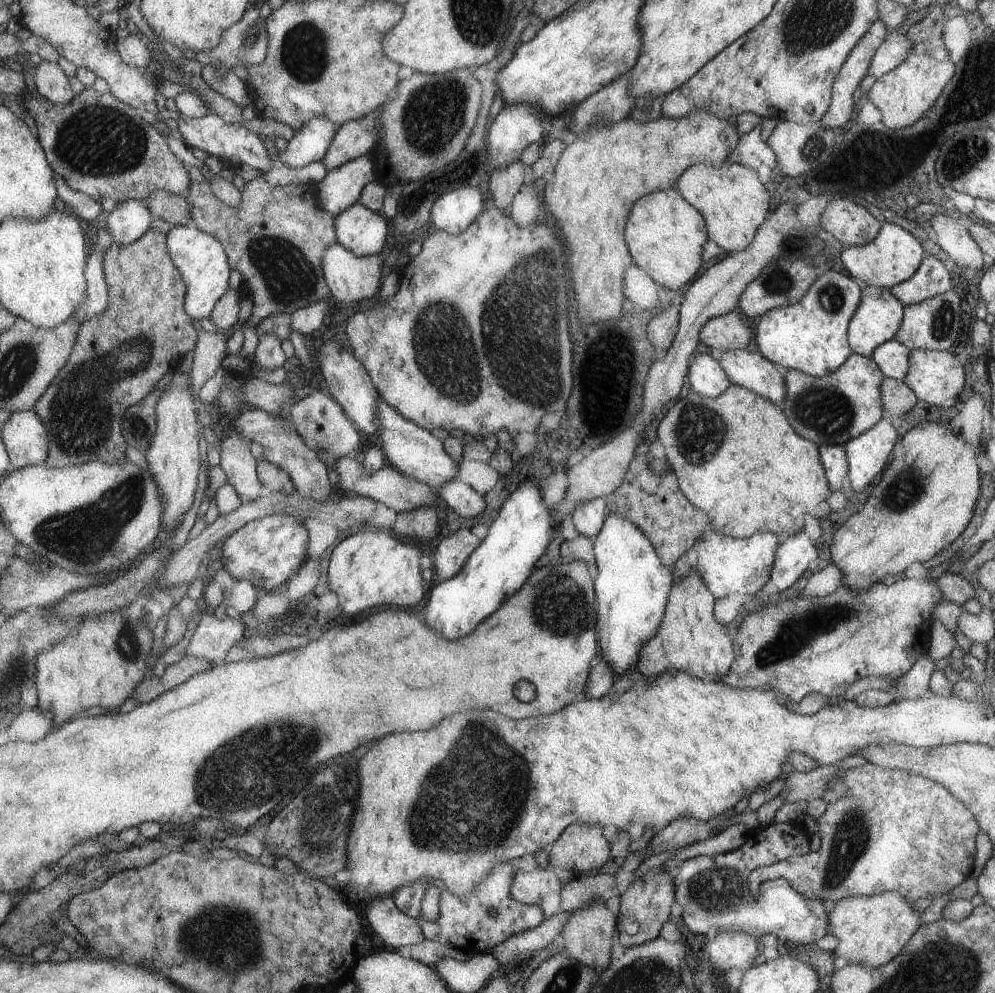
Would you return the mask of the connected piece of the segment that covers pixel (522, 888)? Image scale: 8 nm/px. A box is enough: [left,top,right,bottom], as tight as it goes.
[511,867,561,908]

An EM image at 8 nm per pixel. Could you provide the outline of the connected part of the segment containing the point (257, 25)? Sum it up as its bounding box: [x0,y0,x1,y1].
[202,2,269,69]

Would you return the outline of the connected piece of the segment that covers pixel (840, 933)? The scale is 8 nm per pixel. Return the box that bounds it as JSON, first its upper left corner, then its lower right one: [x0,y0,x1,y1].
[826,891,920,969]

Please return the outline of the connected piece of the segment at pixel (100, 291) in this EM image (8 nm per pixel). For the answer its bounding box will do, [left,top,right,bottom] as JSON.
[74,244,109,322]

